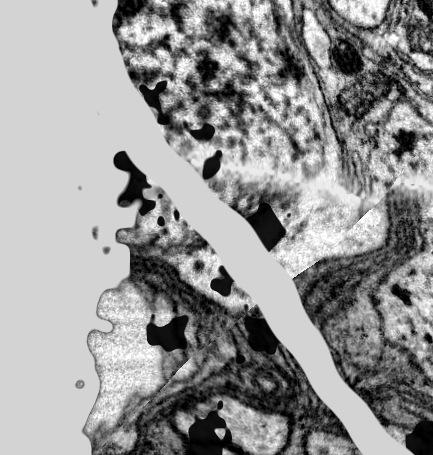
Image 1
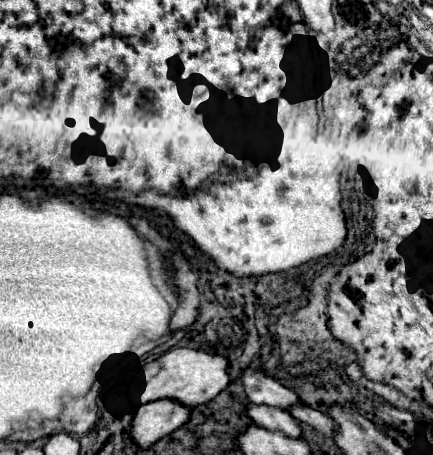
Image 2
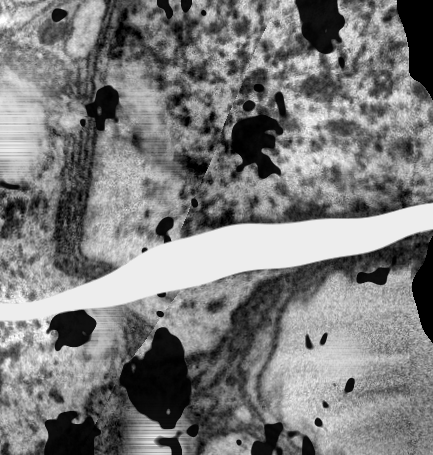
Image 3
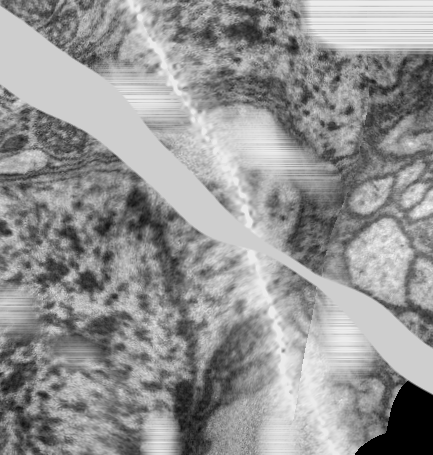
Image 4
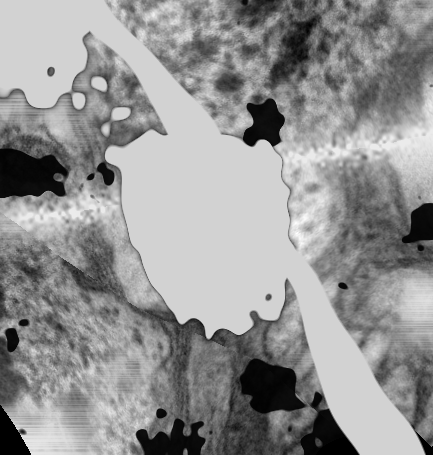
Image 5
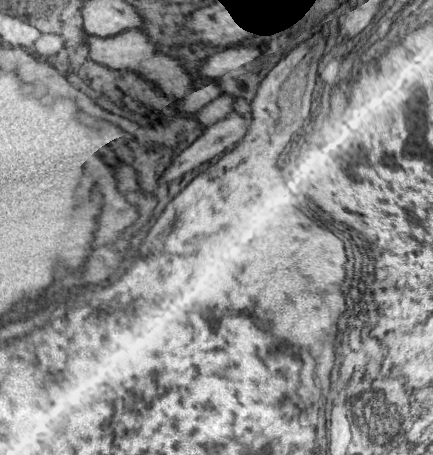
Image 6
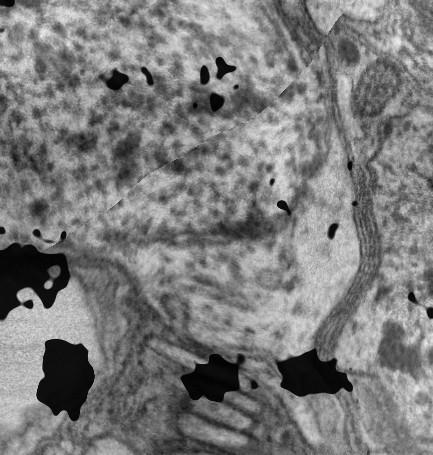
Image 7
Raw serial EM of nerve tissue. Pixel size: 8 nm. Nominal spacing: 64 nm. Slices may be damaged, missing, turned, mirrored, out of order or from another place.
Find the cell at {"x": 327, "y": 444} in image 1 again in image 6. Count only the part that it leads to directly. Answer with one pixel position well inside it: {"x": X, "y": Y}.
{"x": 219, "y": 136}

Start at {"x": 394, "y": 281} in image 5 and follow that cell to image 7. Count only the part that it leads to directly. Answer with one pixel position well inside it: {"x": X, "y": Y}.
{"x": 112, "y": 453}

